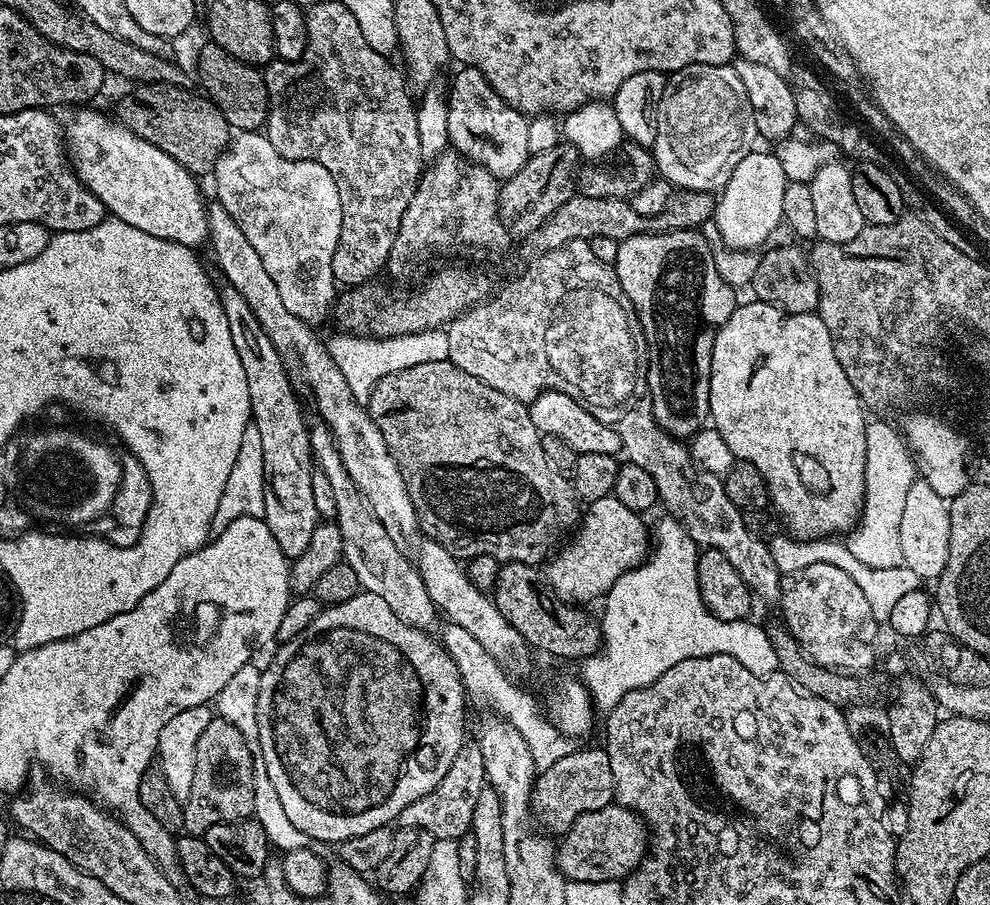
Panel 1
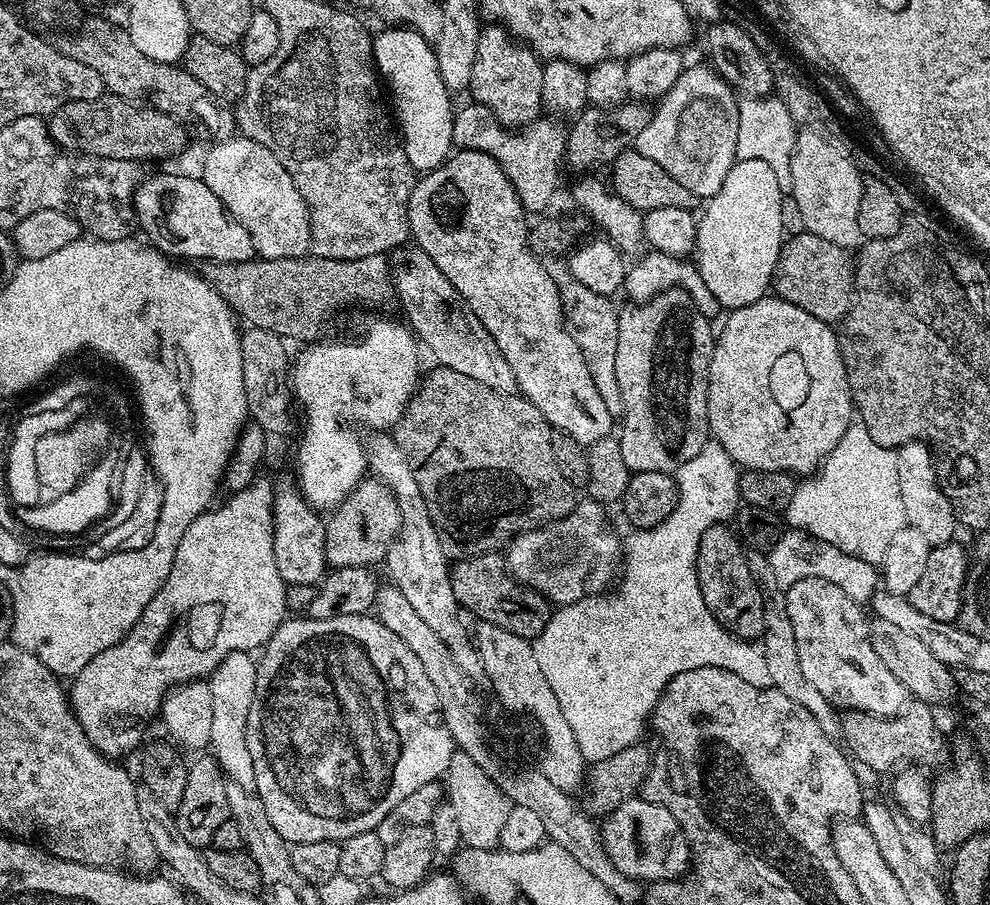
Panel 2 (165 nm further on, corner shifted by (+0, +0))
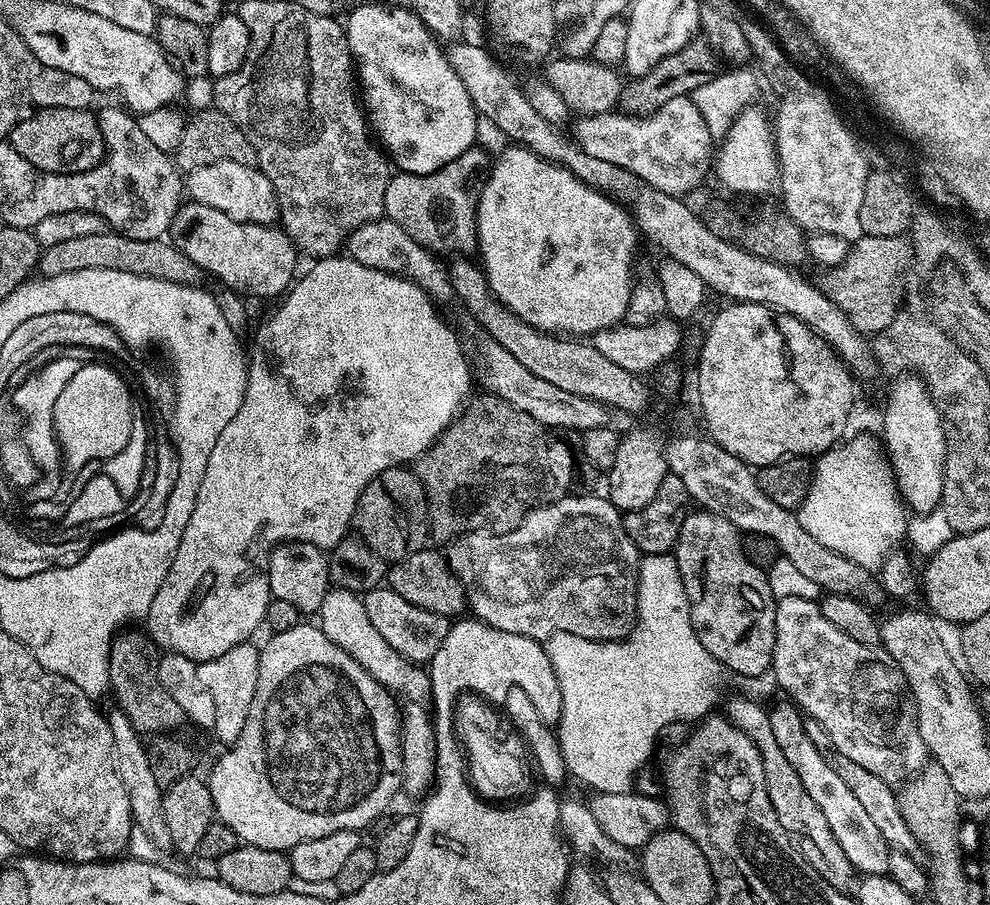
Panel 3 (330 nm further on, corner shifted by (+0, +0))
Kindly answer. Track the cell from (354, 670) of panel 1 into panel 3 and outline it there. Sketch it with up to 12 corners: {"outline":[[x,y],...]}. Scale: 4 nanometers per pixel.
{"outline":[[273,632],[206,783],[244,844],[364,830],[401,791],[389,690]]}

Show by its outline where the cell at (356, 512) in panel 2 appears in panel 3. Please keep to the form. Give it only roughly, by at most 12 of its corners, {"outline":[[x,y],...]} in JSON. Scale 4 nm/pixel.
{"outline":[[408,466],[382,470],[354,528],[386,562],[430,540],[428,499]]}

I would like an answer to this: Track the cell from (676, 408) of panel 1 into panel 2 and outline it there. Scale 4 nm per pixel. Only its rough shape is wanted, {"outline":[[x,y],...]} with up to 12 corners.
{"outline":[[669,286],[621,311],[629,472],[709,443],[714,328]]}

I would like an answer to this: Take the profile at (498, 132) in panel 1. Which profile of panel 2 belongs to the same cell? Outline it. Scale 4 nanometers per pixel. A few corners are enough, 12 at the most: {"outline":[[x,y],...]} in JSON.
{"outline":[[481,31],[467,87],[499,124],[541,115],[540,57]]}

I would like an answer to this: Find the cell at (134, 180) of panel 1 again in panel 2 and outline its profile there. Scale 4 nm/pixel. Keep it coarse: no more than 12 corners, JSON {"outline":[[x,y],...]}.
{"outline":[[197,177],[134,192],[147,243],[184,262],[241,264],[251,234]]}

